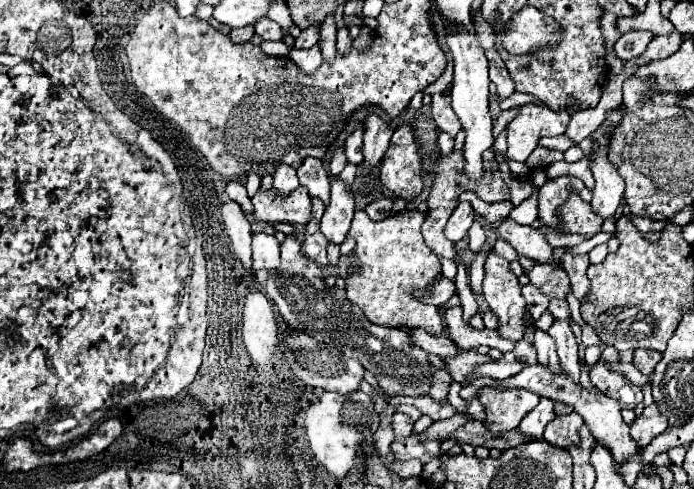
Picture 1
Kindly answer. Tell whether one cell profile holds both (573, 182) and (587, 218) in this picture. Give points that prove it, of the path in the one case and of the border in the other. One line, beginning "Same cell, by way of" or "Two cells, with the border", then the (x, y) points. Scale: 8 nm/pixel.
Two cells, with the border (562, 234), (556, 210), (559, 207), (562, 207), (563, 203), (565, 203), (565, 201), (567, 201), (567, 199), (572, 194), (579, 194)

